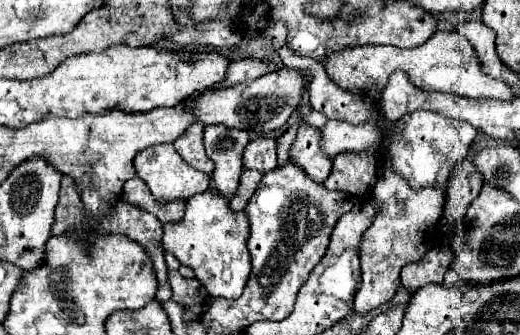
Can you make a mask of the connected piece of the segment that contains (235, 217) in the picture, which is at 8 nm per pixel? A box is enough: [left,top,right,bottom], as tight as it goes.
[163,190,251,300]

